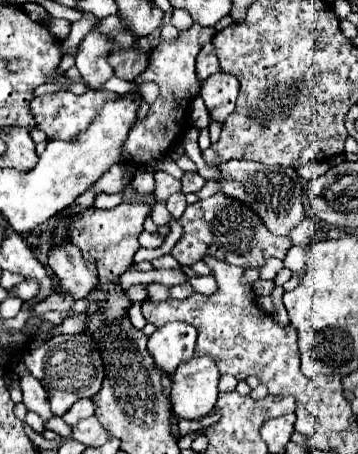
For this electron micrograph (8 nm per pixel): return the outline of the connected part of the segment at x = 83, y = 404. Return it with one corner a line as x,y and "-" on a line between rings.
80,398
78,402
74,402
74,406
62,414
62,420
68,424
68,426
76,426
76,422
84,420
84,418
90,418
94,414
94,404
90,398

